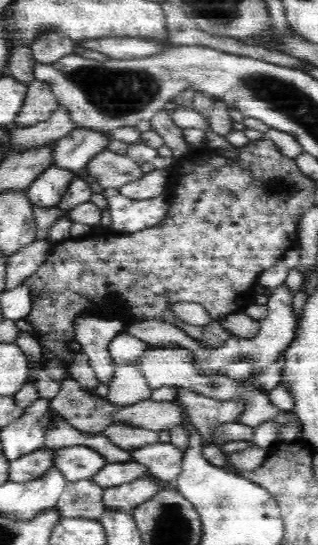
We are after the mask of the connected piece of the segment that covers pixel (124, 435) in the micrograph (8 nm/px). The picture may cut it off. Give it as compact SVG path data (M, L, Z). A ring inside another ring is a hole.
M111 422L103 434L115 446L128 451L142 449L144 446L151 446L159 441L159 431L121 425L116 422Z

